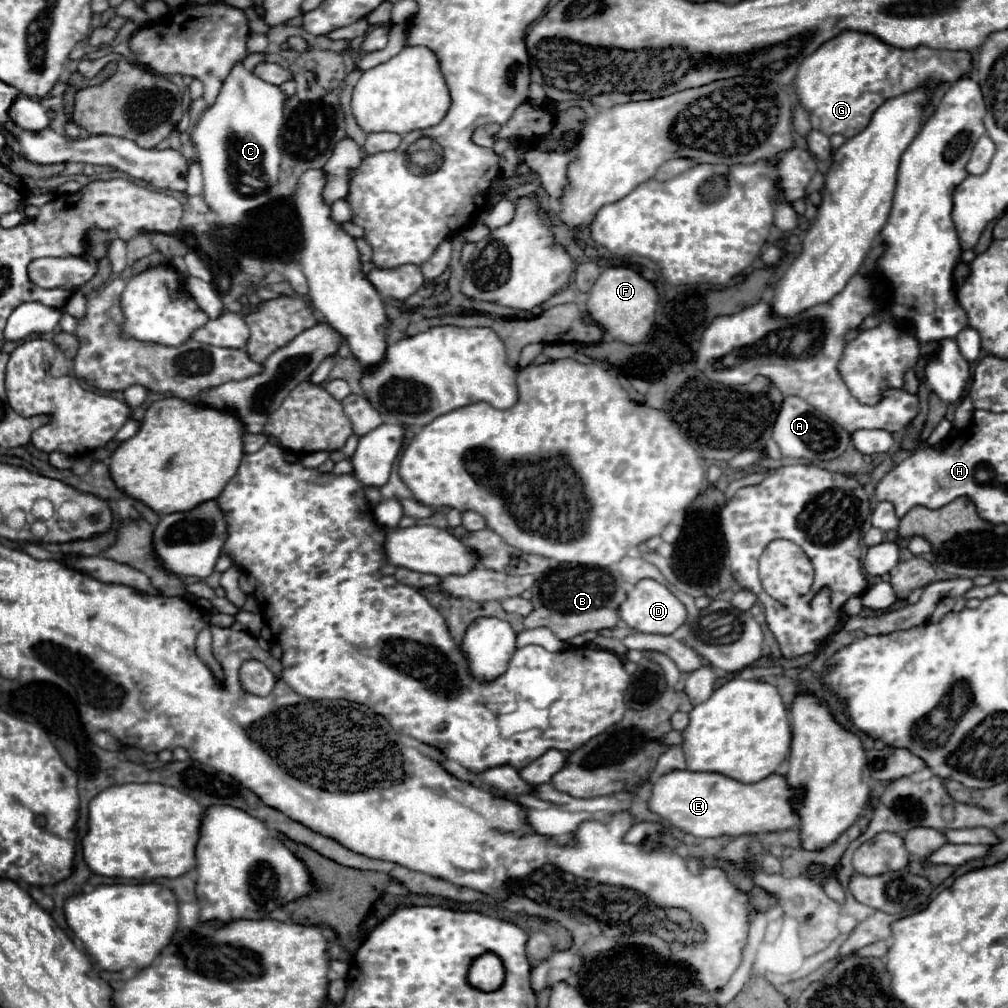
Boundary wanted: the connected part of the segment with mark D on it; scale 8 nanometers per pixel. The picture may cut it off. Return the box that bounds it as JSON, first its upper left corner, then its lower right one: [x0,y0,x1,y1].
[619,579,687,635]

